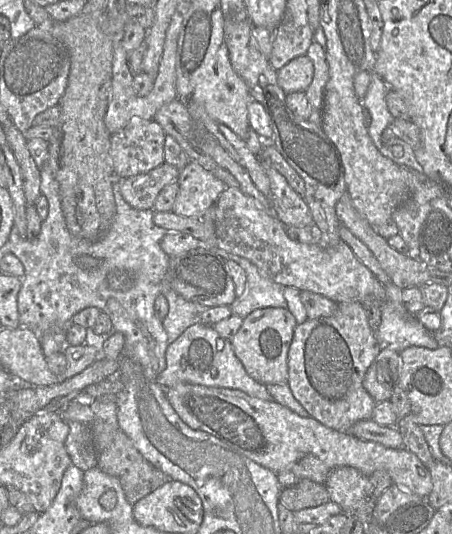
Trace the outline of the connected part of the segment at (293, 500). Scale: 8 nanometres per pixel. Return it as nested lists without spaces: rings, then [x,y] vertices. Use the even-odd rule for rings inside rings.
[[[303,478],[293,486],[282,488],[280,501],[294,512],[325,504],[330,501],[330,496],[323,484]]]

